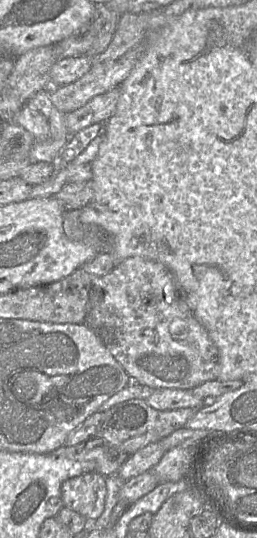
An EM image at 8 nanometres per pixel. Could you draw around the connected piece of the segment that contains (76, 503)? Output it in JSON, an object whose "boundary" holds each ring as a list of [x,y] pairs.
{"boundary":[[[89,472],[65,480],[61,485],[63,506],[87,520],[96,520],[103,512],[107,494],[105,476]]]}

